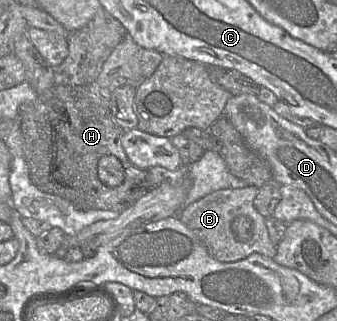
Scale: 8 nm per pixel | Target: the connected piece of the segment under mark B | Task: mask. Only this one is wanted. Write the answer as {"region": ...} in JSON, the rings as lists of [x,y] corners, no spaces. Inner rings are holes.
{"region":[[[245,186],[237,189],[220,189],[214,191],[187,206],[179,215],[187,228],[206,246],[209,254],[221,262],[235,262],[258,253],[273,259],[277,246],[270,240],[266,218],[254,206],[258,187]],[[238,216],[246,216],[253,223],[253,236],[249,241],[235,238],[231,225]]]}

